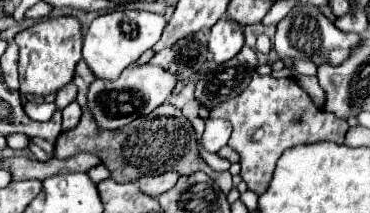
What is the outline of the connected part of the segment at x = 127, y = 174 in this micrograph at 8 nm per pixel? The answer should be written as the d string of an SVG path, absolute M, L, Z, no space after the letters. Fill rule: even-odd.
M79 61L77 65L77 75L73 79L73 83L79 87L79 105L83 109L81 121L75 129L63 131L57 141L55 141L55 157L69 157L75 153L95 153L97 157L101 157L103 165L111 171L113 179L117 183L129 183L129 181L137 181L141 177L147 175L159 175L165 173L167 169L179 169L181 175L191 175L193 171L203 171L207 173L213 181L217 181L217 185L221 187L221 191L227 195L233 189L231 183L231 173L223 171L217 173L213 171L201 157L199 157L199 147L197 147L197 139L195 139L195 131L191 127L191 123L185 119L183 123L179 119L173 119L169 115L157 115L151 113L147 117L139 117L135 121L131 121L129 125L109 131L109 129L99 129L99 125L95 123L91 111L87 109L87 89L89 85L95 81L93 71L89 69L89 65L85 61Z

